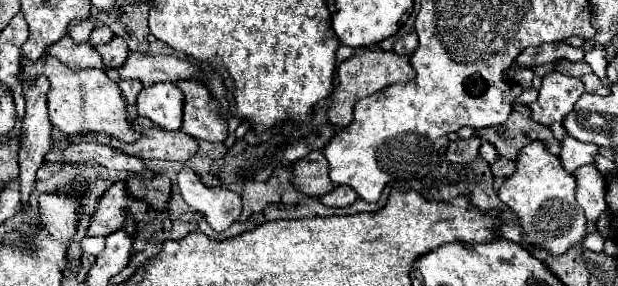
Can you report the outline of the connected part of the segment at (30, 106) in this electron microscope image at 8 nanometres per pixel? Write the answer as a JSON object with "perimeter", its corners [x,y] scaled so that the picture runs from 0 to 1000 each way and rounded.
{"perimeter":[[[63,273],[53,301],[40,308],[40,350],[44,350],[40,385],[44,392],[37,413],[37,455],[34,455],[37,469],[34,469],[34,524],[31,524],[31,580],[34,580],[31,636],[34,636],[34,720],[37,720],[37,734],[47,727],[47,685],[57,657],[57,608],[66,587],[73,538],[83,517],[83,427],[76,406],[76,350],[73,350],[76,308],[79,308],[79,287],[73,273]]]}

